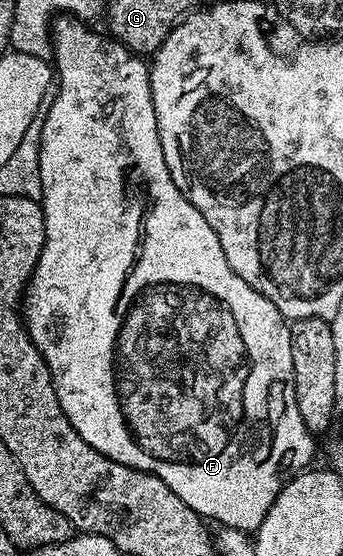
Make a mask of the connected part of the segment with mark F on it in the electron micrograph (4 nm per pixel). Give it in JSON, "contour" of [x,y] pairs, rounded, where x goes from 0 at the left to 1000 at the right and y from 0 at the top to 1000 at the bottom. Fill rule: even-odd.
{"contour":[[[172,29],[146,41],[155,124],[166,135],[166,160],[157,164],[163,178],[131,212],[117,248],[117,317],[125,342],[120,369],[125,394],[131,396],[131,439],[125,451],[114,455],[102,487],[93,489],[90,504],[82,507],[79,520],[61,538],[61,570],[79,588],[79,603],[96,612],[96,619],[114,628],[128,647],[137,649],[137,660],[166,705],[166,719],[178,727],[178,741],[190,741],[201,763],[213,763],[213,770],[236,784],[236,791],[248,791],[248,799],[283,806],[283,813],[318,820],[318,827],[341,827],[367,838],[455,853],[490,878],[516,885],[516,892],[528,892],[528,899],[539,899],[539,906],[551,906],[551,914],[563,914],[563,921],[574,921],[583,932],[612,935],[618,941],[624,941],[621,937],[641,939],[636,944],[665,953],[741,957],[755,951],[761,935],[773,935],[773,921],[784,921],[796,899],[808,899],[813,879],[822,878],[825,869],[863,849],[898,844],[915,833],[907,829],[918,824],[921,790],[889,770],[889,763],[878,755],[878,741],[866,741],[854,640],[848,638],[848,590],[840,574],[828,572],[825,563],[773,531],[741,522],[726,511],[714,511],[714,504],[703,504],[703,496],[691,496],[691,489],[679,489],[679,482],[668,482],[668,468],[656,468],[656,453],[644,446],[644,432],[633,432],[633,417],[621,417],[621,410],[609,410],[609,396],[598,396],[598,388],[586,388],[586,381],[574,374],[563,374],[563,367],[551,367],[551,360],[528,345],[528,338],[516,338],[516,331],[504,331],[493,295],[481,295],[481,273],[469,273],[469,245],[458,237],[458,201],[446,194],[440,128],[431,113],[414,103],[397,101],[382,90],[367,88],[356,76],[327,72],[312,65],[297,68],[294,63],[274,61],[254,47],[262,45],[251,38],[210,29]]]}

